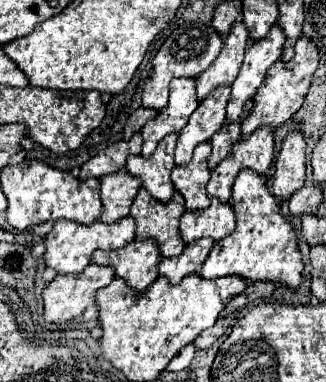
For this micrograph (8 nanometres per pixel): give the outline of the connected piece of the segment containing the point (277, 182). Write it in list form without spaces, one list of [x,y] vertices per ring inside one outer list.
[[[288,132],[276,156],[272,192],[282,202],[304,186],[306,178],[306,140],[302,132]]]

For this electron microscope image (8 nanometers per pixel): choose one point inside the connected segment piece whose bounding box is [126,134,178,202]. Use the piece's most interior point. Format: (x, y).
(154, 171)

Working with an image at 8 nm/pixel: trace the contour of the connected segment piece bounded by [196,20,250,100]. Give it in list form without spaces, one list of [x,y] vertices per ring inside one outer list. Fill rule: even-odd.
[[[236,20],[236,24],[224,36],[224,46],[218,58],[196,78],[198,100],[204,100],[216,86],[220,84],[230,86],[236,80],[238,70],[242,66],[244,50],[248,46],[248,38],[250,38],[248,28],[242,24],[242,20]]]

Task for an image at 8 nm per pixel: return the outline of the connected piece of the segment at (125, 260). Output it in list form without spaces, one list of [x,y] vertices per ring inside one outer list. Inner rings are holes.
[[[134,240],[124,248],[116,250],[96,250],[92,262],[102,266],[112,266],[116,276],[124,278],[130,288],[146,290],[158,278],[158,264],[162,256],[156,240]]]

